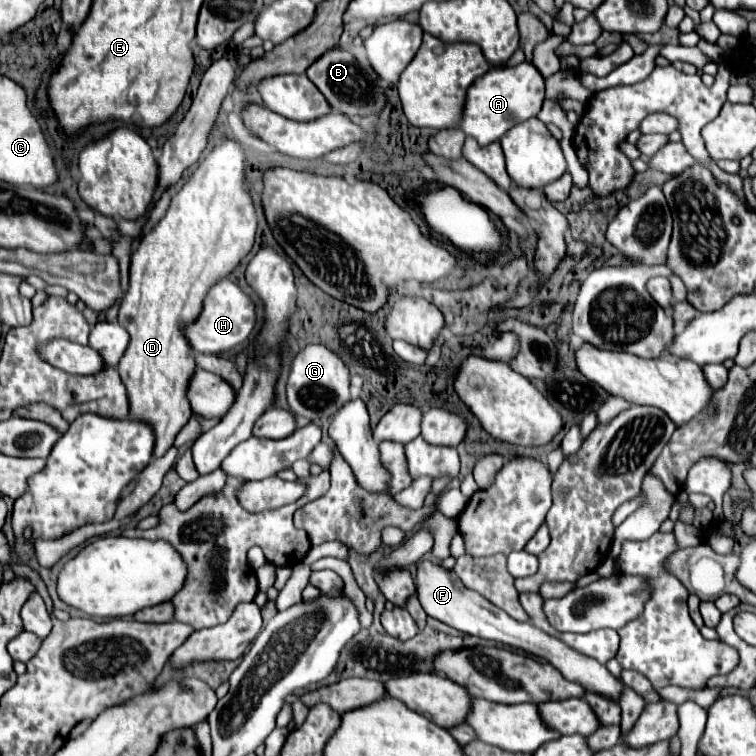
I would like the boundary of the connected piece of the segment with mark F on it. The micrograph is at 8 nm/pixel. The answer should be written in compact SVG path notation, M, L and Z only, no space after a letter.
M421 561L417 565L417 575L415 575L415 583L417 583L417 597L421 601L421 607L425 609L425 613L429 617L435 617L443 623L447 623L449 627L467 633L467 635L475 635L487 641L495 641L495 643L503 643L509 647L517 647L533 657L545 659L549 665L557 667L565 679L575 681L579 685L583 685L585 691L591 693L599 693L601 697L607 697L609 701L619 703L621 695L623 695L623 681L613 677L605 665L597 663L595 659L587 657L587 655L579 655L579 651L567 647L563 641L559 641L557 637L551 637L547 633L543 633L541 629L533 627L531 623L521 623L513 617L509 617L503 609L491 605L491 601L487 601L485 597L481 597L479 593L467 589L459 577L455 577L455 573L451 573L449 569L443 569L437 563L431 561Z

